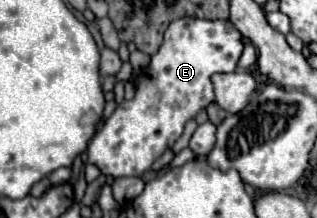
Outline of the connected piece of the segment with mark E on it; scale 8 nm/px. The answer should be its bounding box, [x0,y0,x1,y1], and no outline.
[88,18,242,176]

